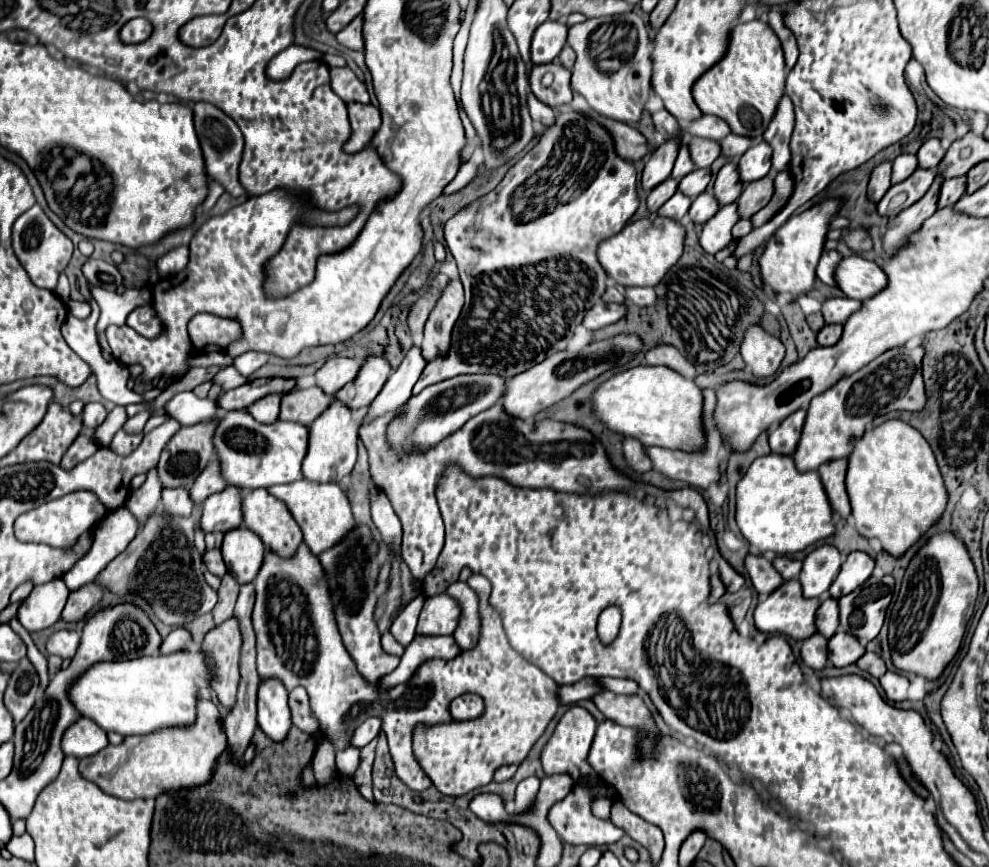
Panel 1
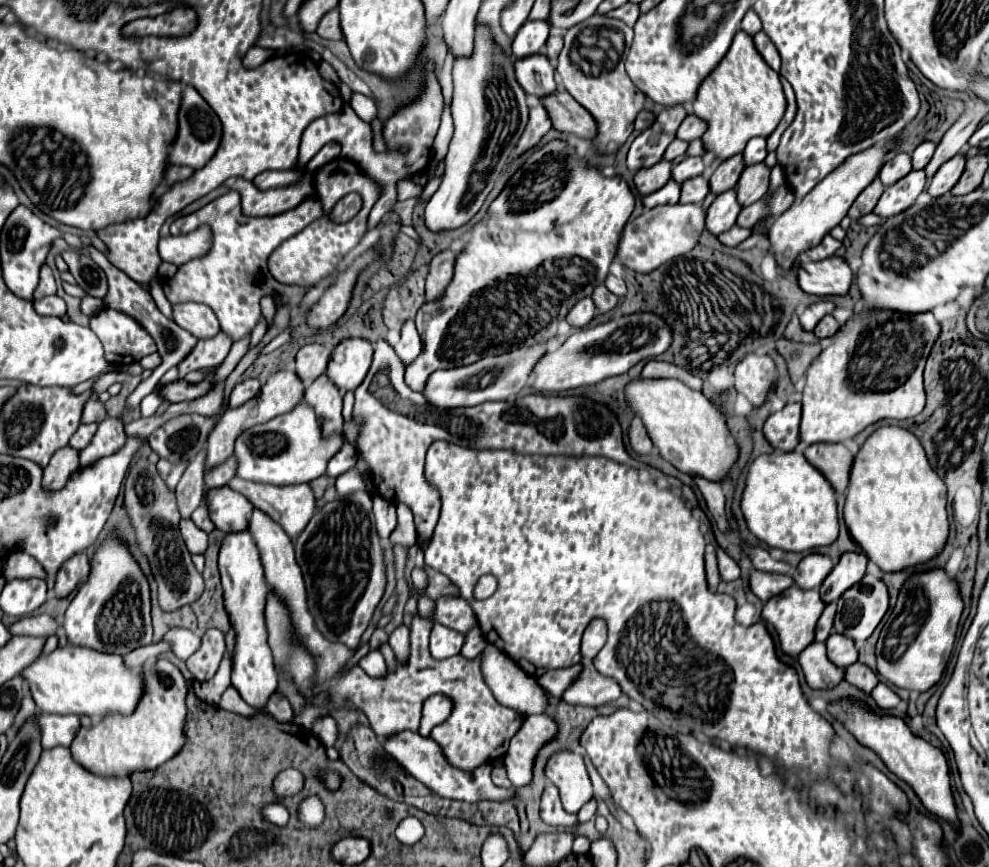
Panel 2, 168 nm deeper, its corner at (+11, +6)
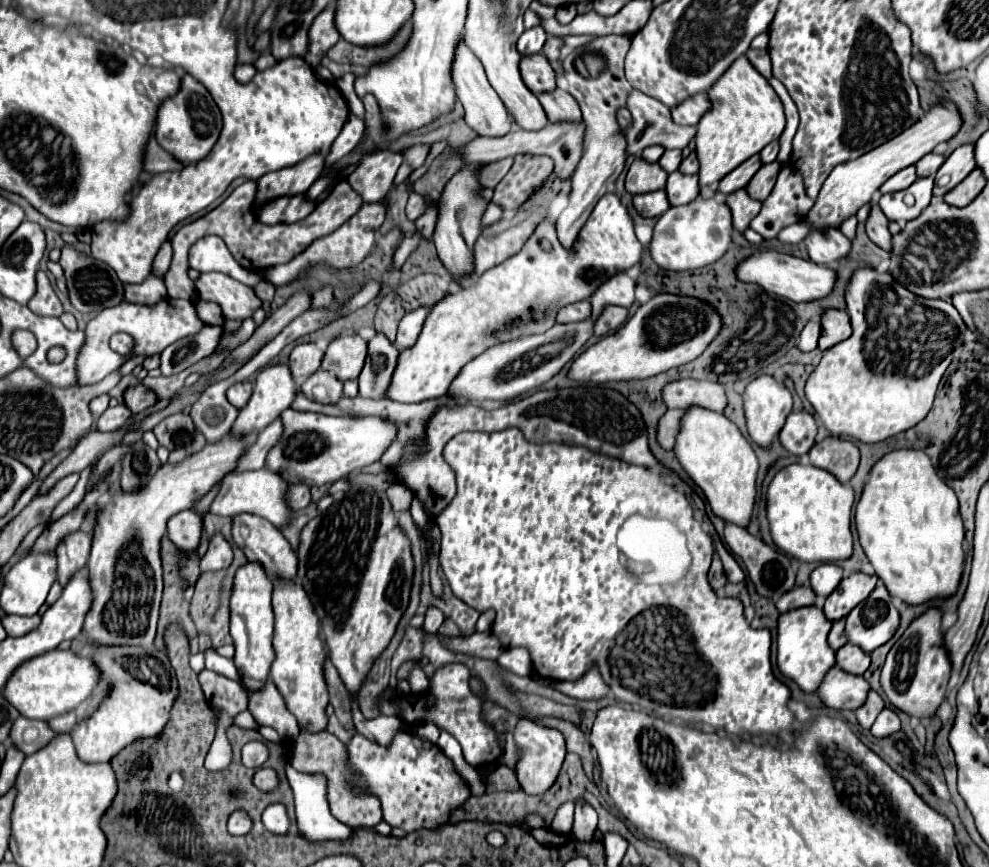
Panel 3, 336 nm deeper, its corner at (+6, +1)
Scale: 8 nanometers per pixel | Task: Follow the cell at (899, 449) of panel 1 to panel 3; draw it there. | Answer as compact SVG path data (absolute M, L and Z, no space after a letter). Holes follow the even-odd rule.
M891 450L873 464L855 506L855 528L863 552L873 564L875 574L885 582L889 594L907 604L955 594L965 560L965 530L957 496L937 478L923 450Z

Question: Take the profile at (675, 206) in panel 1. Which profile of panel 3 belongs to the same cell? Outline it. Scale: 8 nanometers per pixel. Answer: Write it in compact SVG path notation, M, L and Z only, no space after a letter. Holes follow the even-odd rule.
M657 190L657 192L649 192L649 194L635 196L635 198L633 198L633 204L635 204L637 212L639 212L641 216L645 216L645 218L661 216L665 210L671 208L665 190Z

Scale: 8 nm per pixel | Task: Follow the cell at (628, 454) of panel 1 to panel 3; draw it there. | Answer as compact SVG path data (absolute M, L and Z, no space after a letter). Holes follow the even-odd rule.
M667 410L659 424L657 424L657 444L663 450L671 450L673 448L673 438L677 434L677 422L681 418L681 410Z

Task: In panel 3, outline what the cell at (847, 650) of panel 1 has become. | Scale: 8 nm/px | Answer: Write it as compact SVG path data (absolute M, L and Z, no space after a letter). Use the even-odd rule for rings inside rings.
M847 642L837 650L837 666L849 674L863 674L869 668L869 654Z

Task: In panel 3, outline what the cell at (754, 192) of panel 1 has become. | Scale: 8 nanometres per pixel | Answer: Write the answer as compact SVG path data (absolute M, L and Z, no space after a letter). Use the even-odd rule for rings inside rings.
M773 162L773 164L765 164L765 166L761 166L759 170L757 170L757 174L751 178L751 182L747 184L747 194L753 198L753 200L759 200L759 202L763 202L769 194L771 194L771 190L773 190L773 186L775 186L775 180L777 180L777 174L779 174L779 162Z

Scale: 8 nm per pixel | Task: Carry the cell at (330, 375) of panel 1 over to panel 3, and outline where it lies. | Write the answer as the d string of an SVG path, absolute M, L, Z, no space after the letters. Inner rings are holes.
M299 344L295 346L295 350L291 352L289 358L289 368L293 378L303 384L305 378L309 378L311 374L315 374L321 368L321 360L323 360L323 352L313 344Z

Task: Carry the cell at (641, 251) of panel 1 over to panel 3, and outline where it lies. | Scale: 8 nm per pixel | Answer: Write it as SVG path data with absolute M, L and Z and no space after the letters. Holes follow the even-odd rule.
M719 196L709 200L697 198L697 202L691 202L689 206L675 206L659 216L649 252L653 262L663 270L695 270L715 262L729 250L731 232L731 212L725 208L723 200L719 200Z

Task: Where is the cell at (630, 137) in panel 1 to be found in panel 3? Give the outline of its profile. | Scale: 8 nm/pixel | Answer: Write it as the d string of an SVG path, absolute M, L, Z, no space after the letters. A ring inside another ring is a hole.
M555 88L553 92L539 94L537 98L551 122L581 122L581 108L569 92Z

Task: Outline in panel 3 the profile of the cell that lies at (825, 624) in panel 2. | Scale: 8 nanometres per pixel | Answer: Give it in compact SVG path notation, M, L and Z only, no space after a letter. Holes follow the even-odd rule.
M843 620L833 622L833 628L831 628L831 632L829 632L829 646L831 646L833 650L839 650L839 648L847 642L843 628L845 628L845 622L843 622Z

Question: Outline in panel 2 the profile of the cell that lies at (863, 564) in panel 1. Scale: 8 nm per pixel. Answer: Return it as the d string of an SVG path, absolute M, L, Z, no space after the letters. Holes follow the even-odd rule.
M844 553L832 573L824 579L820 587L820 595L824 603L838 601L846 589L860 583L866 575L868 557L862 553Z

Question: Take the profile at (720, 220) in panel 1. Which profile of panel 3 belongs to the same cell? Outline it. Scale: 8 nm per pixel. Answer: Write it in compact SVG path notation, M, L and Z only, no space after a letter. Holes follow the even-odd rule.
M737 190L737 192L729 194L727 200L725 200L725 204L729 206L729 210L731 210L731 214L733 214L733 228L739 230L739 232L747 230L747 228L749 228L749 222L751 222L751 220L759 214L759 210L761 210L761 202L751 200L745 190Z

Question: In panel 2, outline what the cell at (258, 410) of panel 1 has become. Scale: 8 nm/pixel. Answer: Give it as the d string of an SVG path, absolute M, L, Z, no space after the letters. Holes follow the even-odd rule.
M244 379L240 381L232 395L230 395L230 407L238 407L238 405L244 405L246 401L250 401L252 397L256 397L256 393L260 391L260 381L258 379Z

